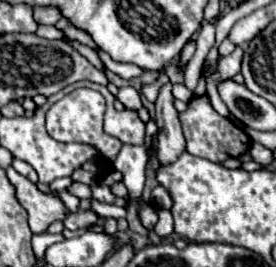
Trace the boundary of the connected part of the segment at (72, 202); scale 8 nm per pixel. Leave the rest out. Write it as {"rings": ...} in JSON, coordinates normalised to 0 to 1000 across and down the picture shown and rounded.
{"rings":[[[228,712],[217,719],[192,719],[192,727],[225,749],[225,757],[236,764],[236,775],[257,798],[297,794],[297,787],[286,775],[290,745],[254,727],[243,712]]]}

